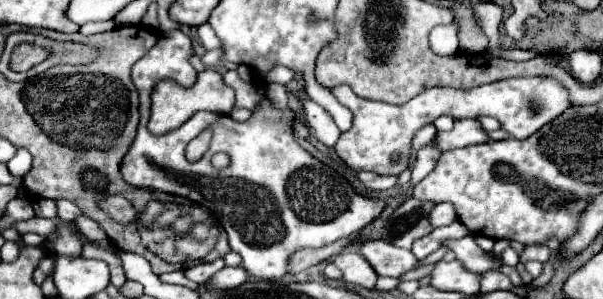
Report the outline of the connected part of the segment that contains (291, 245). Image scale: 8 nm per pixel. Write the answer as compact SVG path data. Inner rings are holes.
M171 29L171 31L159 33L159 41L155 43L155 47L151 47L150 51L135 63L133 81L135 81L135 87L139 91L141 121L139 121L137 137L135 137L133 145L129 147L127 155L123 157L123 163L121 163L121 173L133 173L133 177L125 175L125 179L129 183L133 179L135 187L151 187L151 189L157 189L157 191L187 197L187 199L203 205L211 213L215 213L221 227L229 235L231 249L241 255L243 269L251 277L261 279L261 281L281 279L287 273L287 259L293 251L297 251L301 247L329 245L337 239L351 235L353 231L363 229L365 225L369 225L373 221L373 217L347 217L347 213L327 213L327 209L383 209L385 207L385 203L381 199L371 199L371 197L363 197L361 193L357 193L355 187L343 175L339 175L329 165L323 165L311 153L307 153L293 137L291 121L295 117L295 112L291 109L280 110L275 108L268 96L259 101L259 105L253 109L249 121L237 123L229 115L219 115L219 113L211 113L211 111L197 111L187 123L181 125L181 129L175 129L175 131L161 135L161 137L151 135L147 131L151 89L163 77L169 77L169 79L181 83L183 87L193 85L197 71L189 65L191 55L193 55L191 39L185 33L181 33L179 29ZM205 127L213 127L213 147L209 147L209 151L197 163L189 163L185 159L185 145L193 137L197 137ZM219 151L227 153L229 159L231 159L229 167L225 167L225 169L215 169L213 163L211 163L211 157ZM302 168L303 187L299 187L299 170ZM311 187L315 187L315 197L327 197L327 205L315 205L315 197L311 197Z

